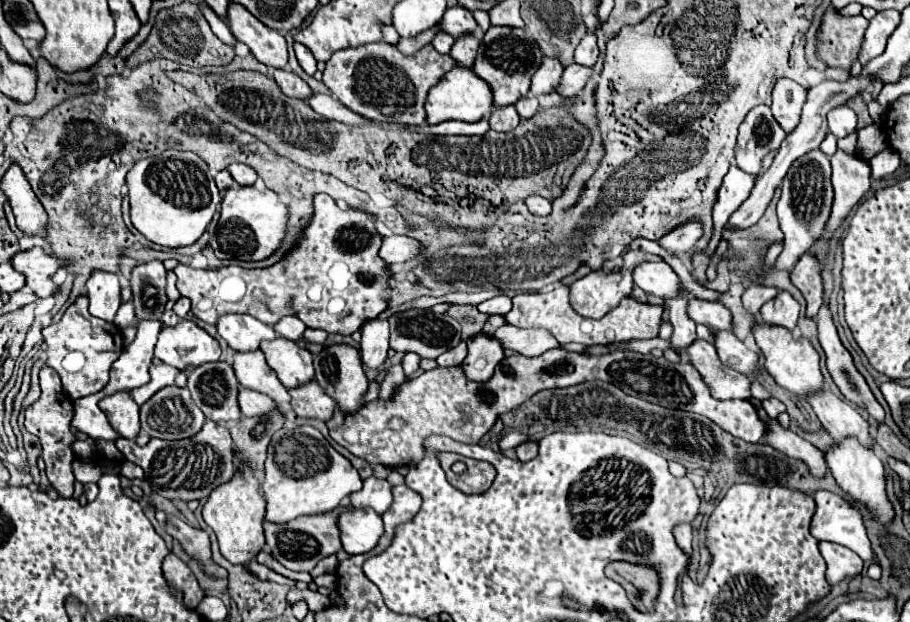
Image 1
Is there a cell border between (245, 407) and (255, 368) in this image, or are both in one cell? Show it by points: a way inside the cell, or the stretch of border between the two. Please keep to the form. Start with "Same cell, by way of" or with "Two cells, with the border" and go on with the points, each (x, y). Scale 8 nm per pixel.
Two cells, with the border (241, 386), (245, 387), (246, 389), (251, 389), (252, 391), (257, 391), (258, 393), (263, 393), (264, 395), (271, 397), (277, 404), (281, 406)

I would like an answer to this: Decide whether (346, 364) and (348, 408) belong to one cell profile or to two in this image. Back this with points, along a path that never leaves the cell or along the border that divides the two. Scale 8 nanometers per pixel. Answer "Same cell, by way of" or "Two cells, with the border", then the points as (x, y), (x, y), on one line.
Same cell, by way of (350, 386)

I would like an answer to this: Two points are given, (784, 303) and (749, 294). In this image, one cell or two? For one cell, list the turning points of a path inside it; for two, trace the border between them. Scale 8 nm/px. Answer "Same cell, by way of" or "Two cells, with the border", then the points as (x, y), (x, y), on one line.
Two cells, with the border (759, 319), (761, 308), (767, 302), (770, 302), (772, 299), (775, 299), (779, 291)

